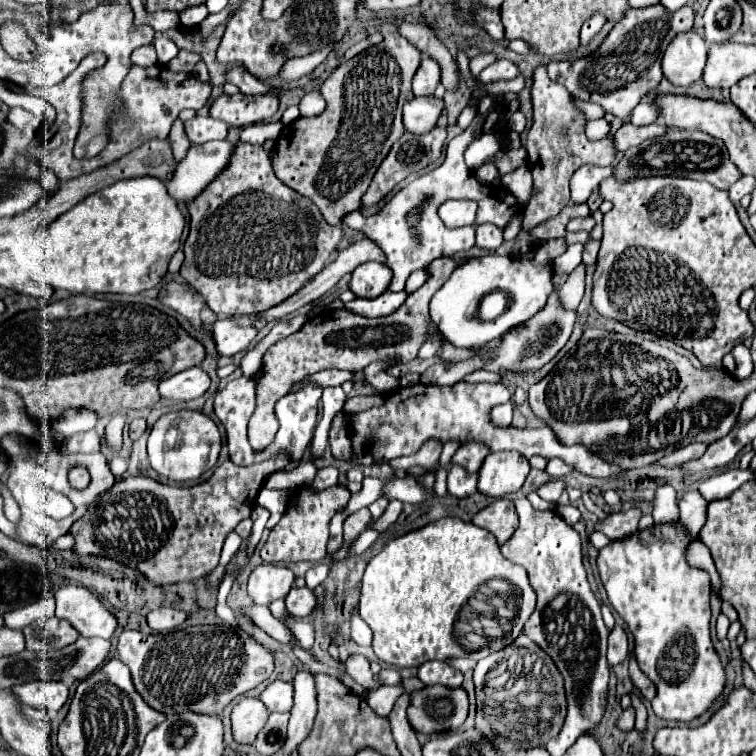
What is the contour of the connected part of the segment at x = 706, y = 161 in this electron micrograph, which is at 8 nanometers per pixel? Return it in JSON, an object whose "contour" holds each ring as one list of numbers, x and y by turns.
{"contour":[[671,130,667,132,667,136,659,136,657,140,645,140,637,148,623,152,617,162,615,176,619,180,629,180,629,176,677,176,707,180,715,188,729,190,743,174,729,160,729,152,721,140,697,130]]}

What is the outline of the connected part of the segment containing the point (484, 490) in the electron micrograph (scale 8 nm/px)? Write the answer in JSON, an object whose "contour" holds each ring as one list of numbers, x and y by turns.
{"contour":[[491,452,481,468,477,490,485,496,503,498,517,492,529,474,529,460,519,452]]}

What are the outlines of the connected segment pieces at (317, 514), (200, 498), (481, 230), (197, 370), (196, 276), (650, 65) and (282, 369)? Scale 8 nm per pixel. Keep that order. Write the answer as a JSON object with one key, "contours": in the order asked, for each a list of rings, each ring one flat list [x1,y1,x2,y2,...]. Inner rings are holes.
{"contours":[[[299,486,293,490,289,498,289,508,279,520,279,524,271,530,267,542,261,548,263,562,299,562,309,560,317,562,319,554,327,554,329,540,329,522,337,510,345,508,351,498,351,492,343,486,331,486,325,490,311,490,309,486],[327,508,327,510,325,510]],[[285,452,253,466,237,466,227,460,207,482,191,488,161,484,149,476,117,480,113,488,101,494,93,508,73,524,71,534,77,536,75,552,103,554,135,566,139,572,145,572,153,584,193,582,219,564,227,534,243,518,249,518,265,478,275,470,289,468,291,462,291,456]],[[477,224,477,246,481,250,497,250,503,244,503,232,495,228,495,224]],[[201,366,183,370,159,384,159,394,169,400,193,400,209,390,209,376]],[[241,140,235,142,235,146,233,146,233,156,231,156,227,168,217,176,217,180,209,182,209,184,205,186,205,190,203,190,197,198,193,198,193,200,187,204,187,210,189,210,189,214,191,214,191,232,189,232,189,238,185,240,185,262,183,262,183,266,181,266,181,272,179,272,179,274,181,274,181,278,183,278,191,288,195,288,195,290,203,296,203,300,207,302,207,306,209,306,215,314,249,316,249,314,265,312,265,310,269,310,269,308,281,304,283,300,287,300,289,296,293,296,305,282,309,282,315,274,319,274,319,272,323,270,323,266,327,264,329,256,337,250,337,244,339,244,339,240,343,238,343,230,337,228,337,226,327,224,325,218,321,216,321,212,317,210,317,206,315,206,309,198,305,198,305,196,301,196,301,194,297,194,297,192,293,192,289,186,285,186,285,184,275,176,275,172,273,172,273,168,271,168,269,154,263,150,263,146,245,144,245,142,241,142]],[[661,4,639,10,629,8,595,52,577,60,550,62,548,75,555,82,561,82,573,98,601,104,609,114,627,122,641,98,659,86,663,78,661,60,669,42,677,34,691,30,693,18,695,12,689,6,679,8,677,12,665,12]],[[453,258,433,260,433,264,429,264,429,280,419,290,409,294,407,300,389,316,365,318,345,308,323,310,313,320,307,320,307,324,299,332,273,344,263,356,261,374,255,378,257,408,248,423,249,444,255,450,263,450,267,448,269,442,273,442,273,436,279,429,274,413,275,402,281,396,285,396,295,384,309,378,311,374,329,370,329,368,361,372,367,364,389,358,389,356,397,356,397,354,403,358,403,364,413,360,425,340,425,332,429,326,429,300,443,286,443,282,451,276,453,268,463,262,465,260,453,260]]]}

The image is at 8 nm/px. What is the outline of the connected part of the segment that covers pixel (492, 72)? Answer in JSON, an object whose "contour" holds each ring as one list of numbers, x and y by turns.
{"contour":[[495,60,491,66,483,68,477,76,479,82,495,82,495,80,509,80,519,74,519,68,509,60]]}

